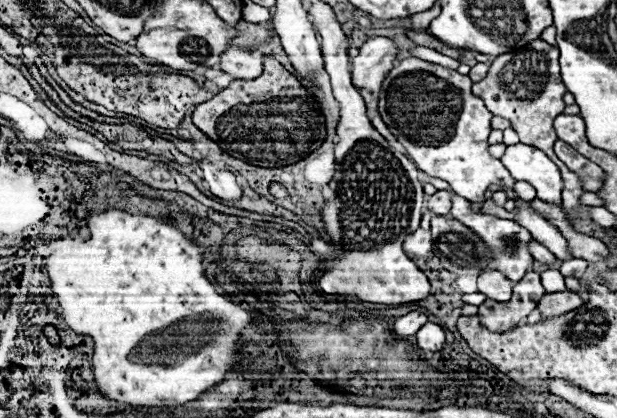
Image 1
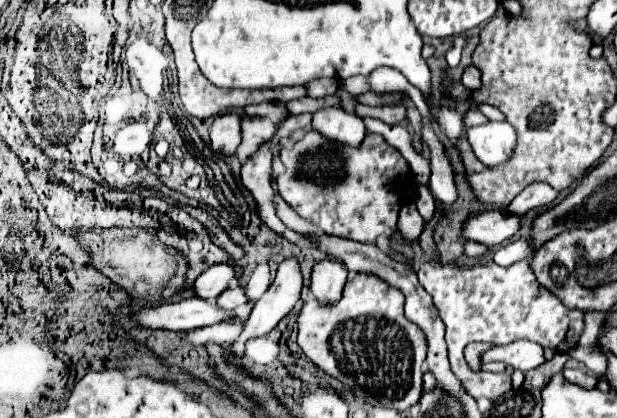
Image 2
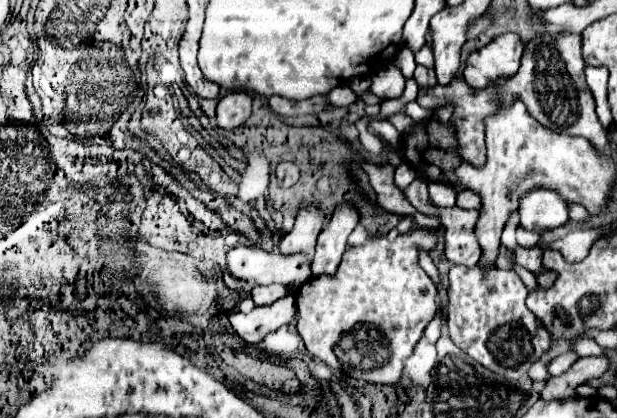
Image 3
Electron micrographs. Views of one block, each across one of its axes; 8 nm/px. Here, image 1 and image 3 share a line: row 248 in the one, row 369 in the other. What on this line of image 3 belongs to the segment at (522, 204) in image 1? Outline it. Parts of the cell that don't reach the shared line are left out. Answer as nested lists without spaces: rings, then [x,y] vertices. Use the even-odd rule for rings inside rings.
[[[566,352],[566,354],[560,354],[558,358],[554,358],[552,362],[550,362],[550,366],[548,366],[548,372],[550,372],[550,376],[560,376],[560,374],[564,374],[574,362],[578,360],[578,356],[576,356],[576,352]]]

